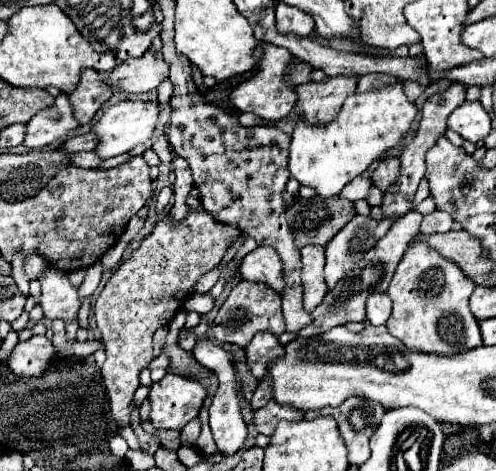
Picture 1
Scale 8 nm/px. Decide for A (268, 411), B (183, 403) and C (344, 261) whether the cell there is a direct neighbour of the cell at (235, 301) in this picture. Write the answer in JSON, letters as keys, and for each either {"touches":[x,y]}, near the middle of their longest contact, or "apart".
{"A":"apart","B":"apart","C":"apart"}

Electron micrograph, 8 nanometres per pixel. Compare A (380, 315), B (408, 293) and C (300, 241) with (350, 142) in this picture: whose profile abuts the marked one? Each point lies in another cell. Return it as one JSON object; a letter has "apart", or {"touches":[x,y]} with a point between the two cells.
{"A":"apart","B":"apart","C":{"touches":[326,197]}}

